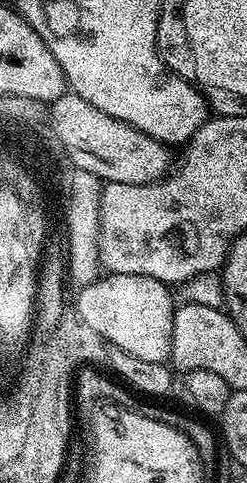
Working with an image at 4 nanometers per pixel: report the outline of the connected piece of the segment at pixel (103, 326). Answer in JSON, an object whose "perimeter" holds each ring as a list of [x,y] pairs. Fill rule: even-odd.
{"perimeter":[[[107,273],[91,283],[82,284],[78,290],[79,296],[73,299],[74,310],[75,307],[79,310],[77,318],[96,337],[108,339],[112,348],[119,348],[144,361],[167,363],[170,360],[177,303],[171,300],[172,288],[168,284],[133,273]]]}

